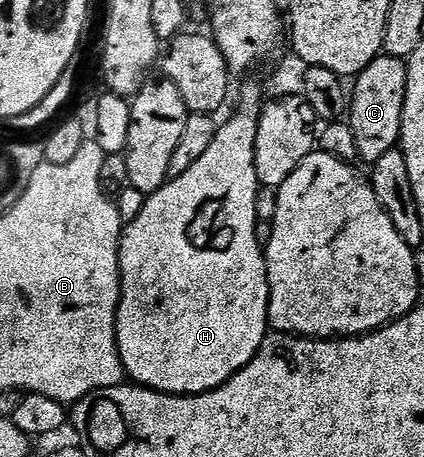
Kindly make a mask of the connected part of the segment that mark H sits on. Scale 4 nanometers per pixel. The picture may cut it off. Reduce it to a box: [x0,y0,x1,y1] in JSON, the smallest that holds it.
[116,87,270,395]

